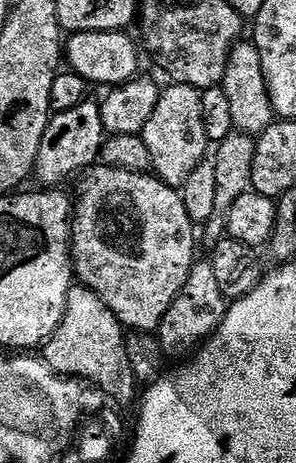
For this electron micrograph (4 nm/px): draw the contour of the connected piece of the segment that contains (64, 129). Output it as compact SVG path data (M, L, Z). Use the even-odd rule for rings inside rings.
M84 100L77 103L73 108L58 111L52 117L49 128L45 128L45 136L41 140L41 152L35 161L33 175L34 181L39 181L36 183L40 187L62 187L64 185L62 182L66 178L73 177L78 170L84 169L83 171L86 171L96 161L94 158L102 150L104 153L105 143L109 138L109 133L107 134L109 122L105 117L104 107L100 103L98 106L97 103L91 101Z

